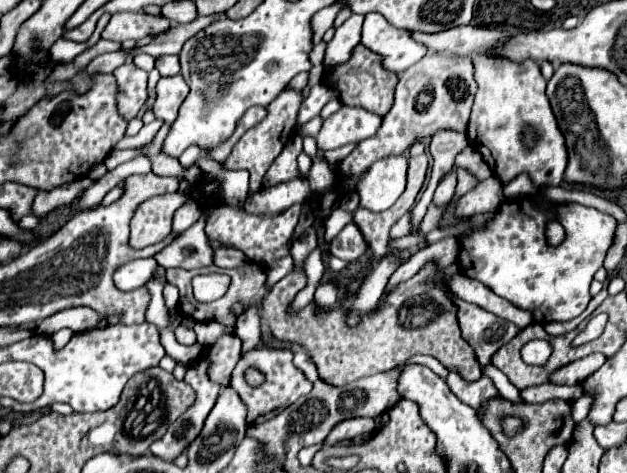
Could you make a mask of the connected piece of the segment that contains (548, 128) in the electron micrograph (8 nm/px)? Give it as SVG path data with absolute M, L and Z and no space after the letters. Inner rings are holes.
M478 55L474 57L474 67L478 93L466 129L472 147L484 157L494 175L504 183L524 171L530 175L536 187L560 185L562 173L566 171L566 143L548 103L546 79L542 77L538 63ZM524 123L536 125L540 131L540 143L536 143L532 151L526 151L526 147L520 143L520 133L516 133Z

